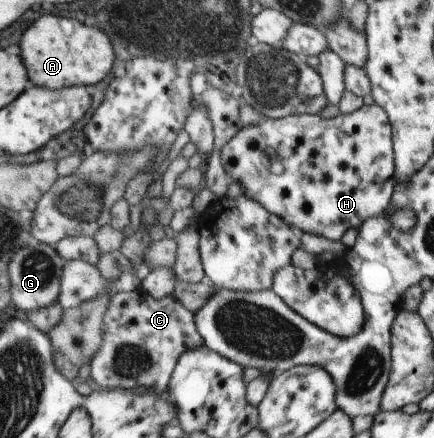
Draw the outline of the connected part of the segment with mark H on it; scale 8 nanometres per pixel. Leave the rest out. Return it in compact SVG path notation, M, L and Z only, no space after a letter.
M375 103L328 119L306 114L278 119L261 117L257 124L241 127L222 148L222 163L228 176L242 188L244 196L260 200L269 213L276 212L276 216L302 234L315 234L336 242L342 230L357 229L366 219L376 216L384 216L398 232L408 232L416 224L412 210L394 204L391 124L384 109Z

